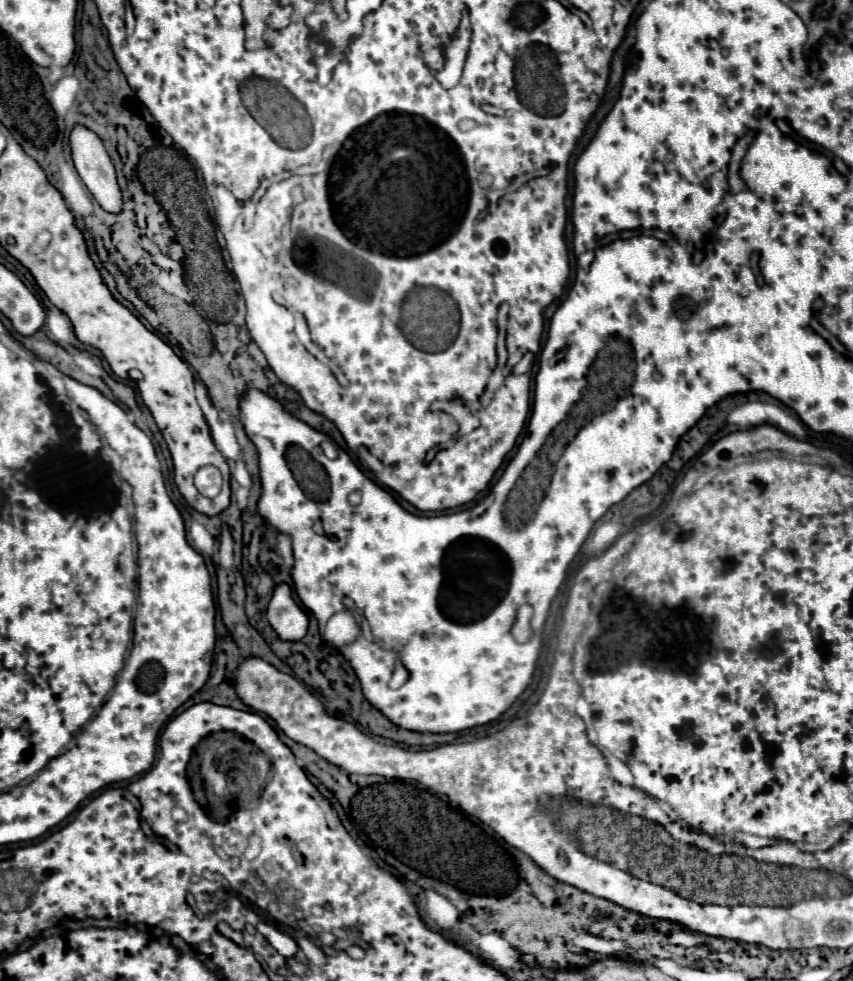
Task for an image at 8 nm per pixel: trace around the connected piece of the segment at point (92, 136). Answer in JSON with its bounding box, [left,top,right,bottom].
[70,125,122,213]

